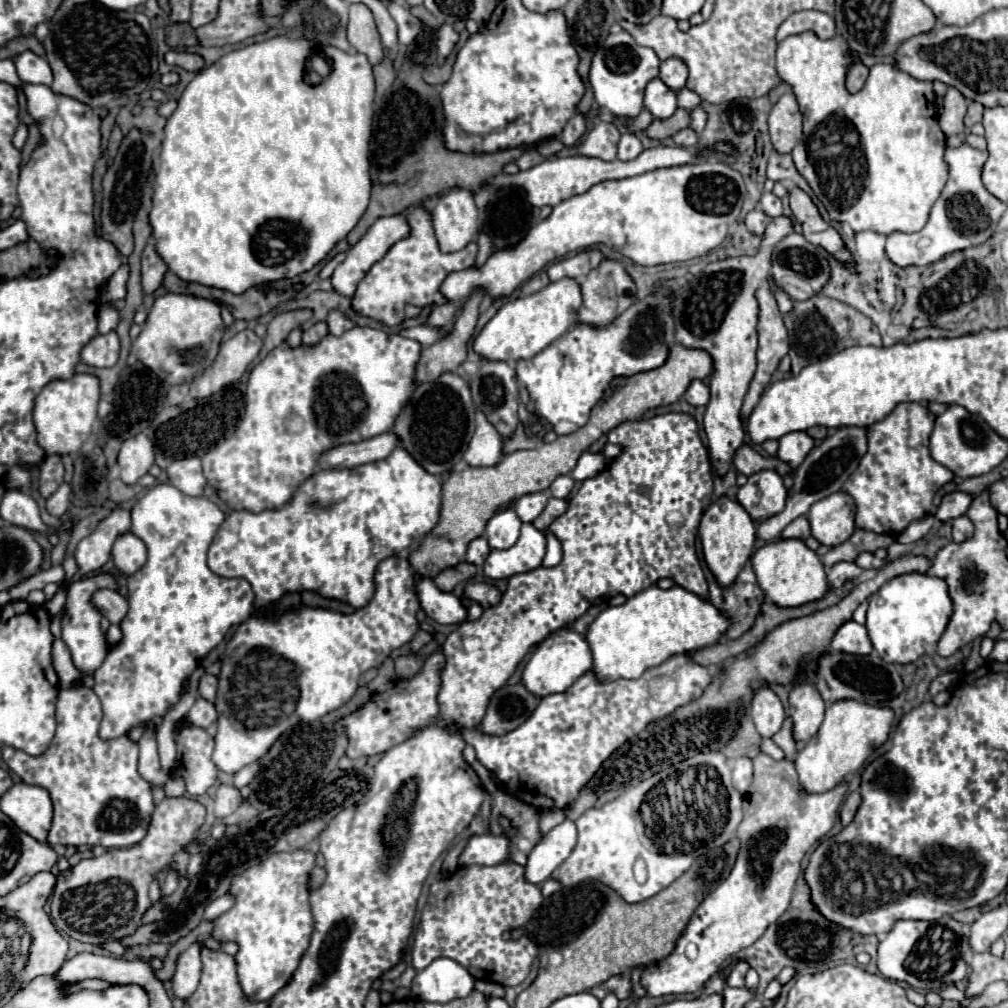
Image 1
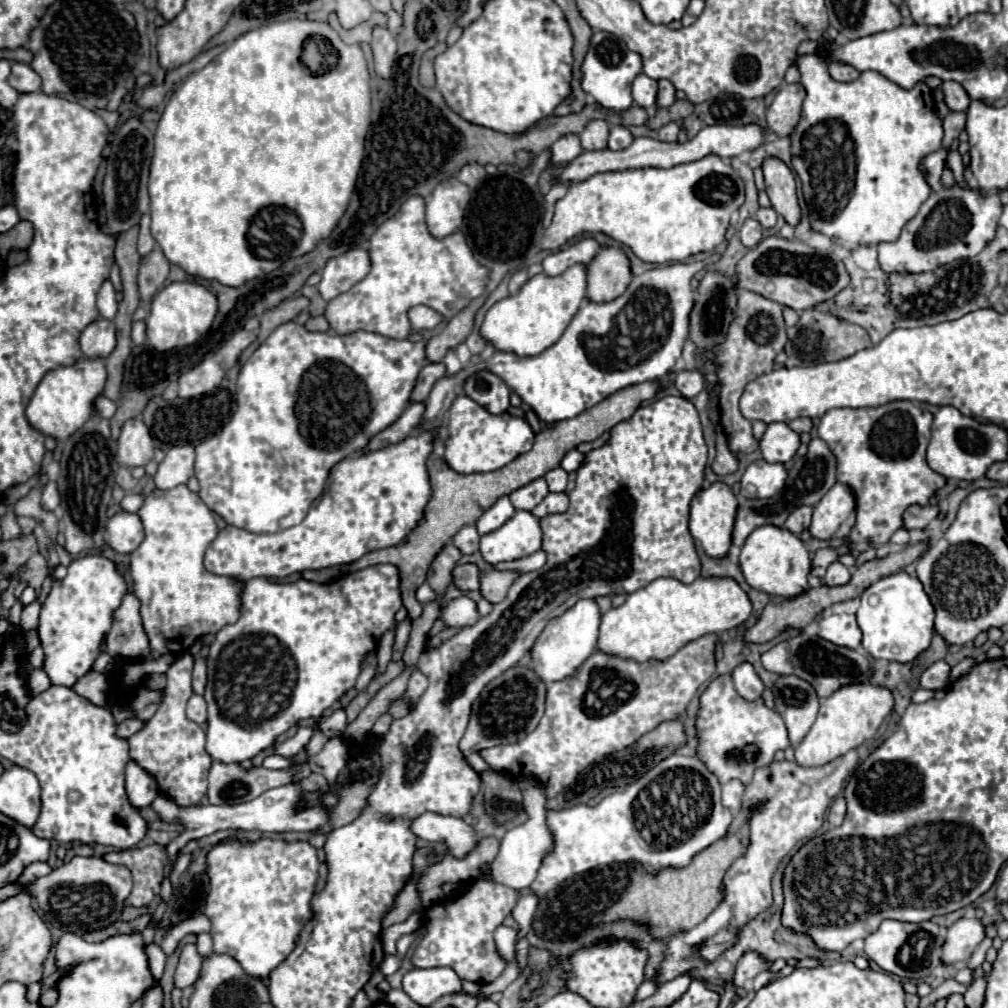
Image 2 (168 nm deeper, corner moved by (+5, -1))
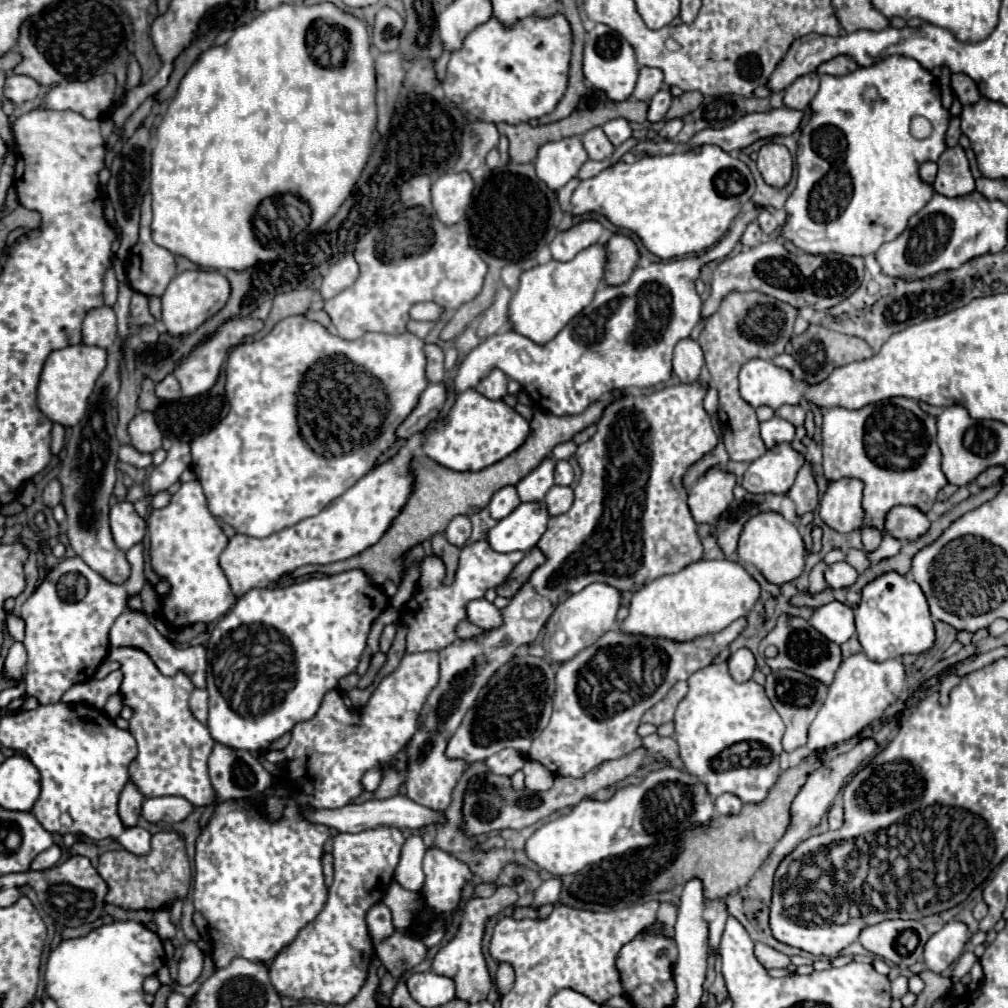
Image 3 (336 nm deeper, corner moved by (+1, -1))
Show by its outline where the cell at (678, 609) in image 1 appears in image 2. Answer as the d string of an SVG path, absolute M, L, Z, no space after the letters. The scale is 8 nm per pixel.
M660 577L660 579L654 579L654 583L648 583L642 591L630 593L628 599L620 607L612 607L608 613L602 615L600 637L598 637L596 649L604 655L630 659L636 663L646 663L652 659L662 661L674 655L688 641L694 641L708 633L722 633L722 631L728 631L746 623L746 619L750 619L750 613L752 613L752 603L748 595L740 589L736 581L728 577L710 577L710 579L698 577L690 585L684 585L672 577Z

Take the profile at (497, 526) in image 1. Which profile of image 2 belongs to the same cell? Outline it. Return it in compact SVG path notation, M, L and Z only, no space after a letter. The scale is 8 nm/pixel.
M500 497L478 521L476 521L476 529L480 535L488 535L496 529L500 529L506 521L510 521L514 517L516 509L512 507L508 497Z

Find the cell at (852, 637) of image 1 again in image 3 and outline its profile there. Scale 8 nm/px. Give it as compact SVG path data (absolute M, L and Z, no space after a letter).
M832 601L824 607L818 607L812 617L810 617L810 625L822 633L826 639L842 645L844 641L848 641L854 633L854 611L852 607Z

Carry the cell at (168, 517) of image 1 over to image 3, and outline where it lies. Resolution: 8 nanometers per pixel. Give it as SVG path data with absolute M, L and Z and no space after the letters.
M182 483L172 495L168 507L152 511L148 517L148 529L152 567L172 585L170 593L162 599L168 625L174 631L180 631L192 623L212 623L226 615L226 611L236 601L230 583L220 569L220 553L226 549L228 537L210 515L200 483Z

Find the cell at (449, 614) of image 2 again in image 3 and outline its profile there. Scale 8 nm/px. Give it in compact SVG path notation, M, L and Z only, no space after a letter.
M476 599L476 601L468 603L468 621L472 621L474 625L478 625L486 631L496 629L504 623L502 621L502 611L486 599Z

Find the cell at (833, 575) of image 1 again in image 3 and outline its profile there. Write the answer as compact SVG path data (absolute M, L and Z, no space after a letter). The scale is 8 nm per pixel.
M838 561L828 565L826 569L826 581L832 589L842 589L842 587L850 587L856 581L858 573L852 565L848 565L846 561Z

